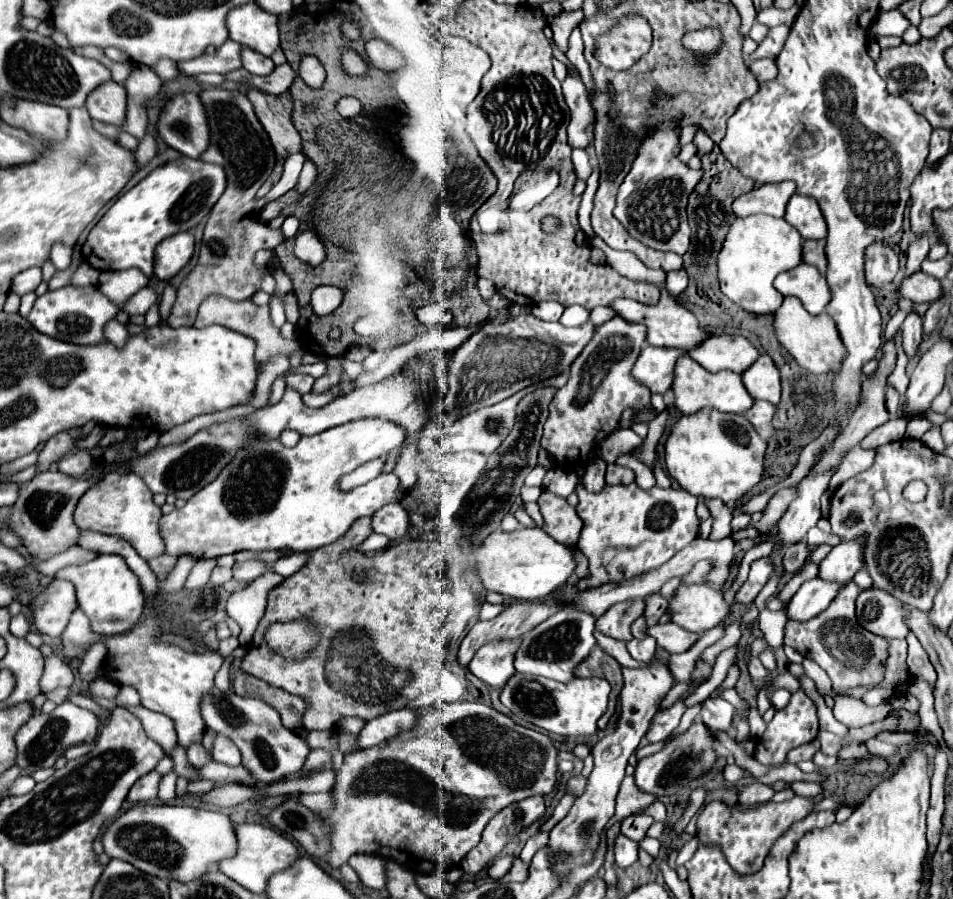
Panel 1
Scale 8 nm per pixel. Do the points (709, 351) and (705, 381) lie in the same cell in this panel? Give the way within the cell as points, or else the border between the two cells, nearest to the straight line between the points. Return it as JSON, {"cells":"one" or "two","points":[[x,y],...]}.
{"cells":"two","points":[[688,356],[696,360],[709,372],[715,373],[721,370],[731,370],[731,372],[741,375]]}

